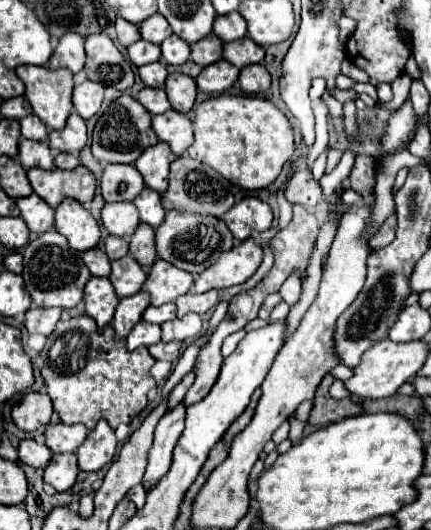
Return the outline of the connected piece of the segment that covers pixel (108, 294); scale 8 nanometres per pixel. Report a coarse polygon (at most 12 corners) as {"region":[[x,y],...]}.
{"region":[[90,278],[84,288],[86,314],[108,326],[118,296],[108,278]]}

